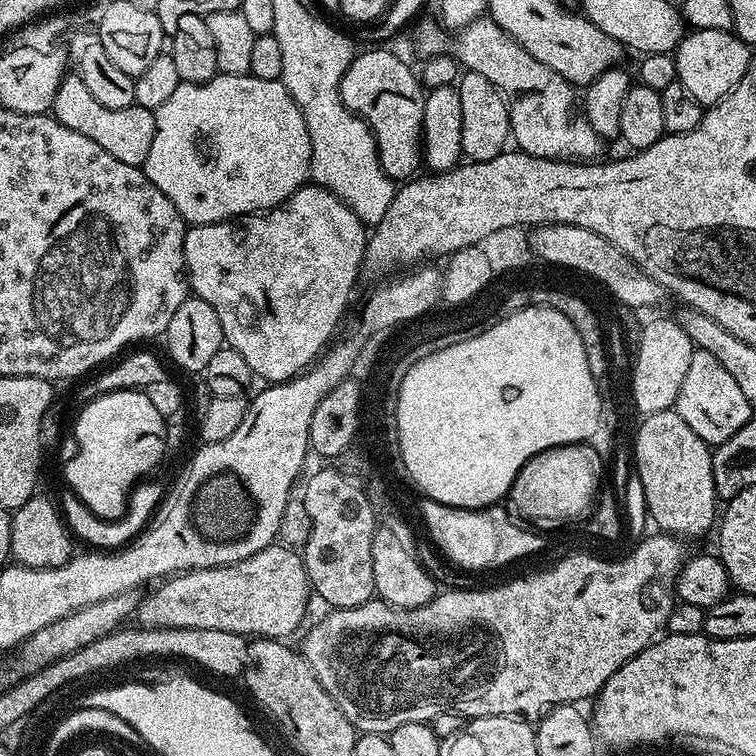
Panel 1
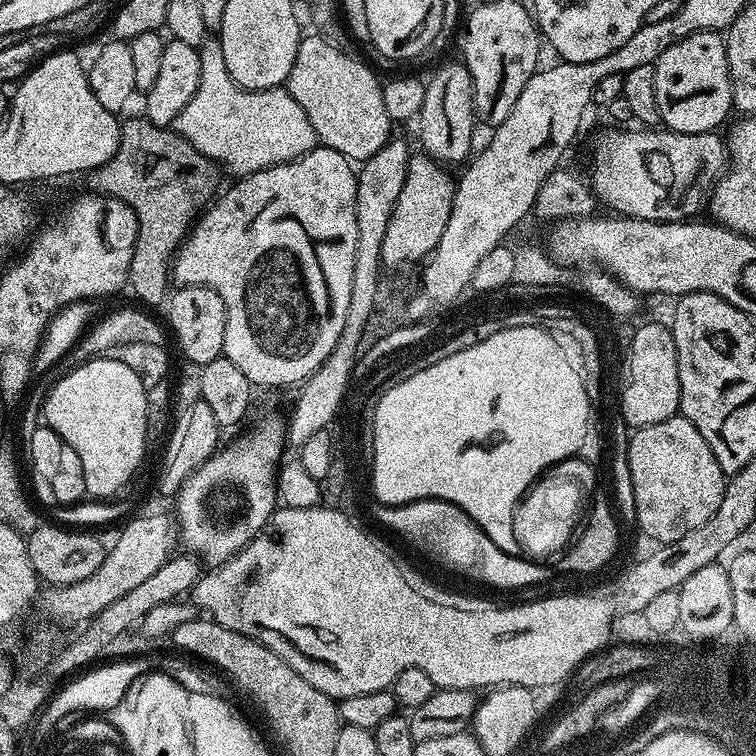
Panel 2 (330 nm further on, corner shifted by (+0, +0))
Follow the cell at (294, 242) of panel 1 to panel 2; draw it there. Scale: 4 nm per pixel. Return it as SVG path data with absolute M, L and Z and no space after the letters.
M317 146L311 148L304 156L299 156L297 160L270 166L266 170L258 170L249 176L239 177L233 183L236 184L233 188L228 188L224 193L220 192L215 197L214 203L192 224L180 247L176 249L171 262L171 279L180 286L197 284L214 290L220 295L226 306L226 338L222 354L227 360L234 362L234 366L238 366L238 370L242 370L246 378L250 378L253 386L260 387L261 384L264 388L288 388L291 384L303 385L308 377L313 376L319 370L322 362L334 350L342 334L342 326L346 322L346 310L350 310L350 296L354 290L354 260L358 250L356 173L357 169L353 161L347 156L333 148Z

